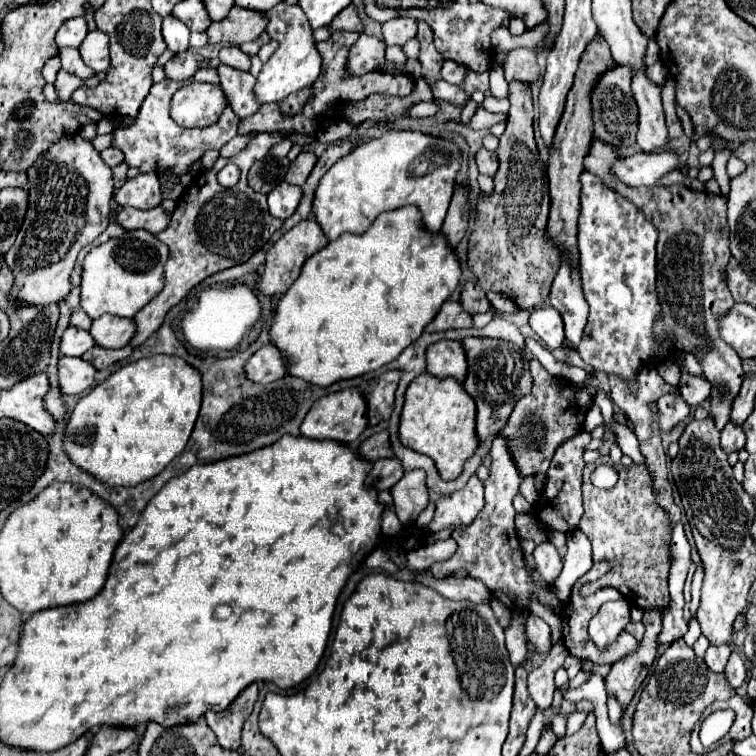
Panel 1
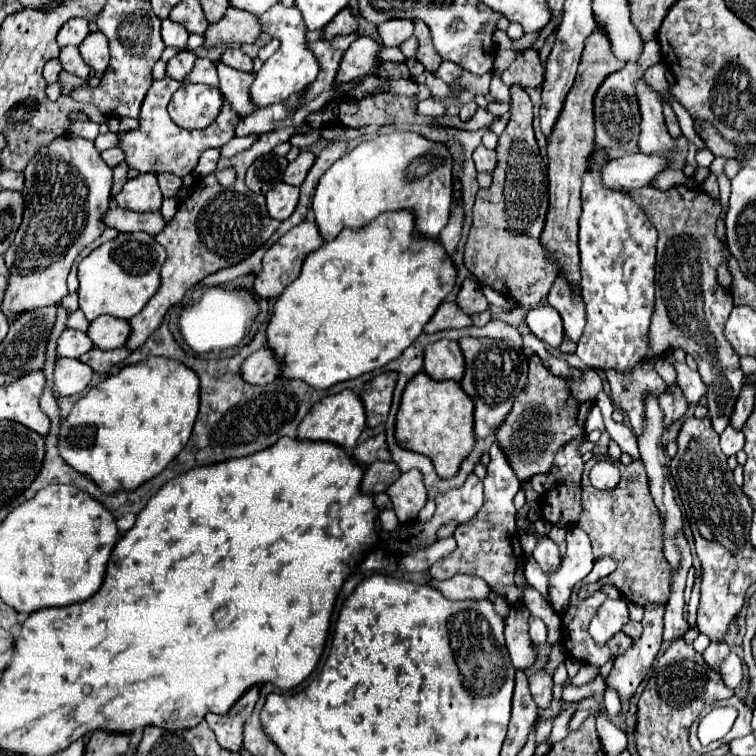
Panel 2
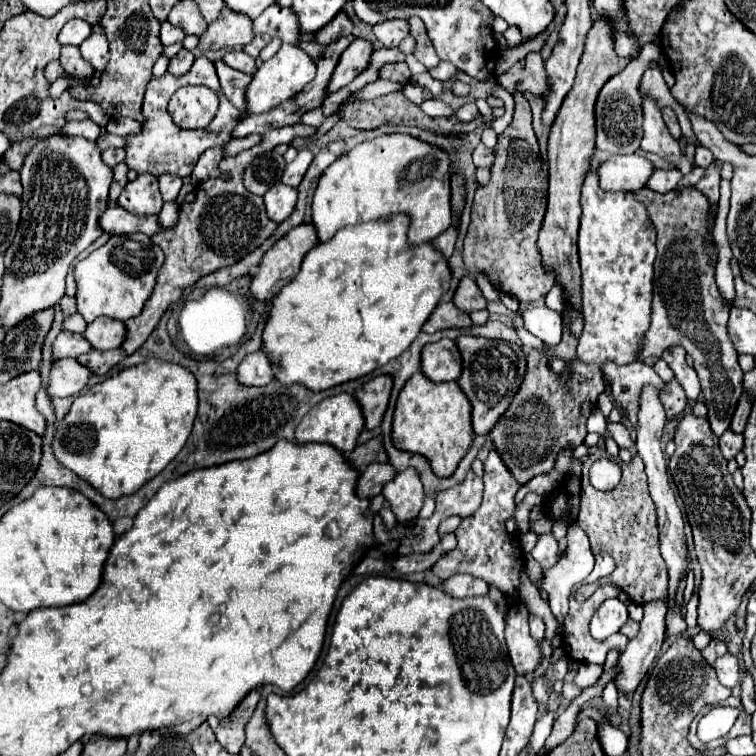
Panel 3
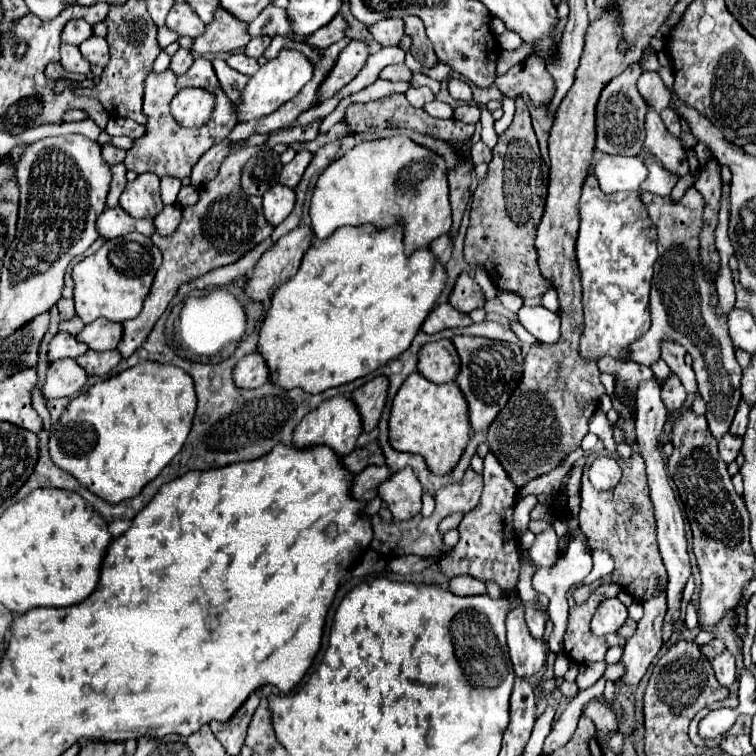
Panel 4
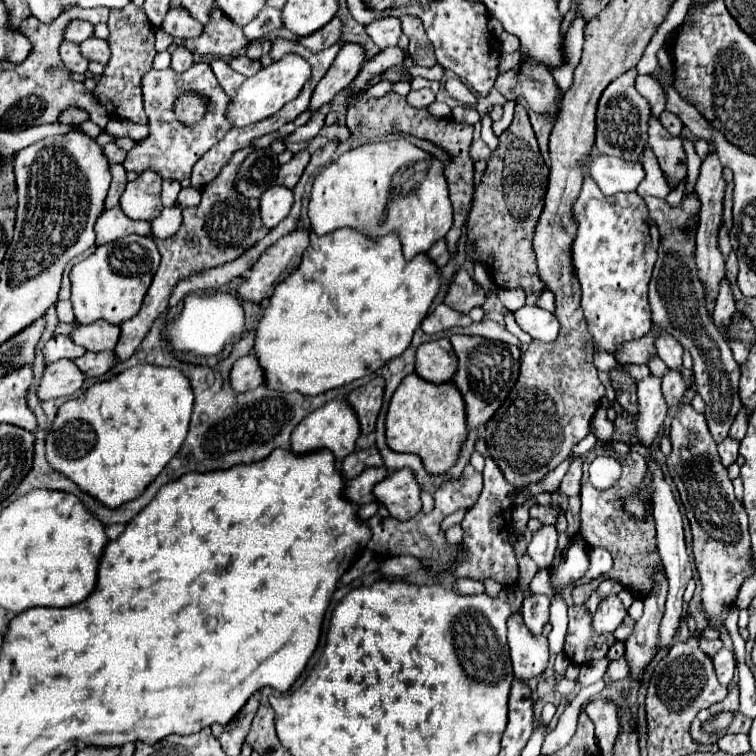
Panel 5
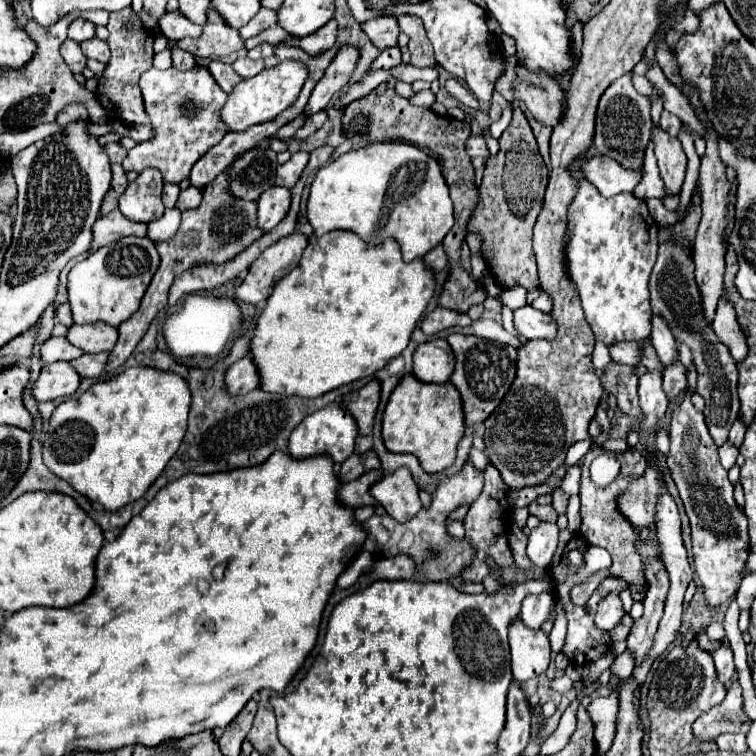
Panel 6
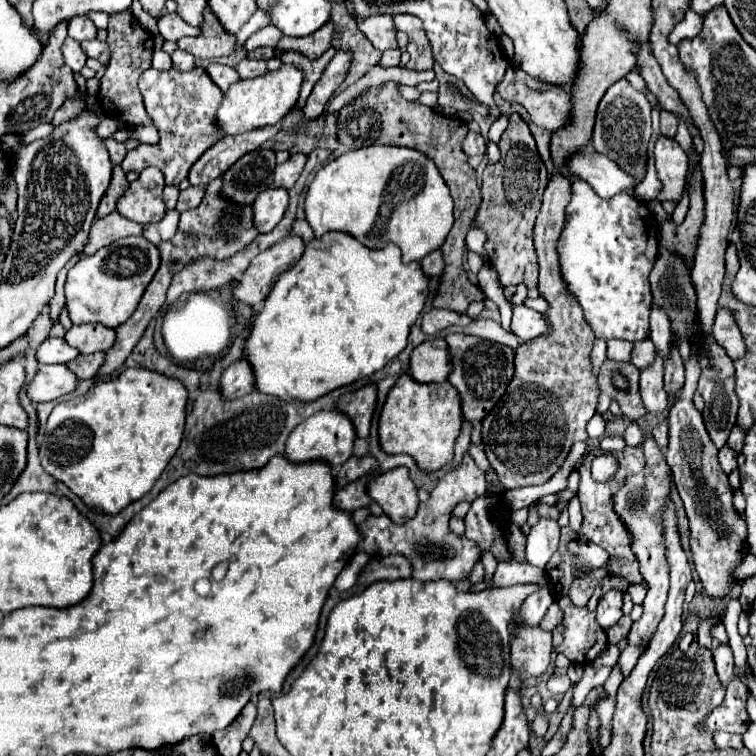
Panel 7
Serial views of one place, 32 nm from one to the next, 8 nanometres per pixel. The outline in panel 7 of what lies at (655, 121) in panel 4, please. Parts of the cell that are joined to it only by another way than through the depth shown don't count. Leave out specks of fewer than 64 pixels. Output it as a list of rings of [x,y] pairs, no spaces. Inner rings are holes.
[[[660,136],[654,146],[654,166],[656,176],[662,182],[662,190],[656,196],[656,202],[680,202],[688,174],[686,152],[678,146],[676,140]]]

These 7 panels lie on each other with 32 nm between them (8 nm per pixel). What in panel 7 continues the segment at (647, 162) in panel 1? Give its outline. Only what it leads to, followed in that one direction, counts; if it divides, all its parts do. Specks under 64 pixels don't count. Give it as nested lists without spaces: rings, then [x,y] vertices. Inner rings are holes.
[[[576,152],[568,156],[566,172],[570,176],[576,176],[592,186],[592,190],[602,196],[610,198],[618,192],[624,192],[626,188],[634,186],[634,178],[630,178],[626,172],[622,172],[616,162],[612,162],[606,156],[600,156],[598,152]]]

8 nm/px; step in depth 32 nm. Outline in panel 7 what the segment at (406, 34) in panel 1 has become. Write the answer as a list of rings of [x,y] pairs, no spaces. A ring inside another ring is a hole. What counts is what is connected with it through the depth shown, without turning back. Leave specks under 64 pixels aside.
[[[368,16],[364,20],[358,20],[358,30],[380,52],[384,52],[388,48],[398,48],[396,26],[394,26],[392,16]]]

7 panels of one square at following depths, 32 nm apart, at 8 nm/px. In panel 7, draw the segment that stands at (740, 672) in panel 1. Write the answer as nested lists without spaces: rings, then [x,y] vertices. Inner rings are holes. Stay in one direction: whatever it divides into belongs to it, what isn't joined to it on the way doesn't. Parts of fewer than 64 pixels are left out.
[[[720,644],[714,652],[714,662],[716,662],[716,674],[722,684],[728,684],[732,680],[732,670],[734,670],[734,656],[732,648],[728,644]]]

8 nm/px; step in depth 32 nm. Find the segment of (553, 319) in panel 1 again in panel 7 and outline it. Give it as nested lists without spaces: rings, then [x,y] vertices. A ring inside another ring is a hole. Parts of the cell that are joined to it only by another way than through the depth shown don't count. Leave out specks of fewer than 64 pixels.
[[[512,306],[512,324],[510,324],[510,330],[512,334],[516,334],[520,340],[532,340],[544,332],[548,332],[548,324],[546,324],[546,318],[532,310],[532,308],[526,308],[526,306]]]

